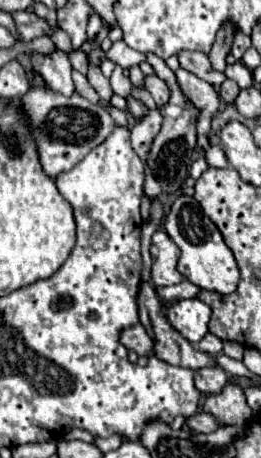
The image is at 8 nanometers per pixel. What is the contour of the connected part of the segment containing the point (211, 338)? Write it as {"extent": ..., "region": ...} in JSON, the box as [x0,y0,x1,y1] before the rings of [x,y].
{"extent":[193,334,223,354],"region":[[[207,334],[203,340],[200,340],[197,344],[193,344],[195,349],[209,353],[219,354],[223,351],[223,341],[219,340],[215,334]]]}

